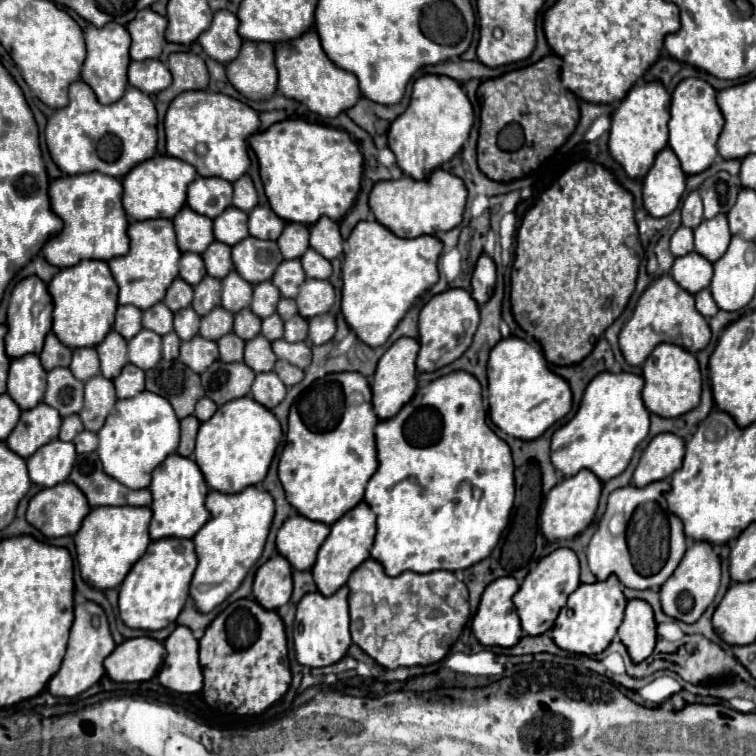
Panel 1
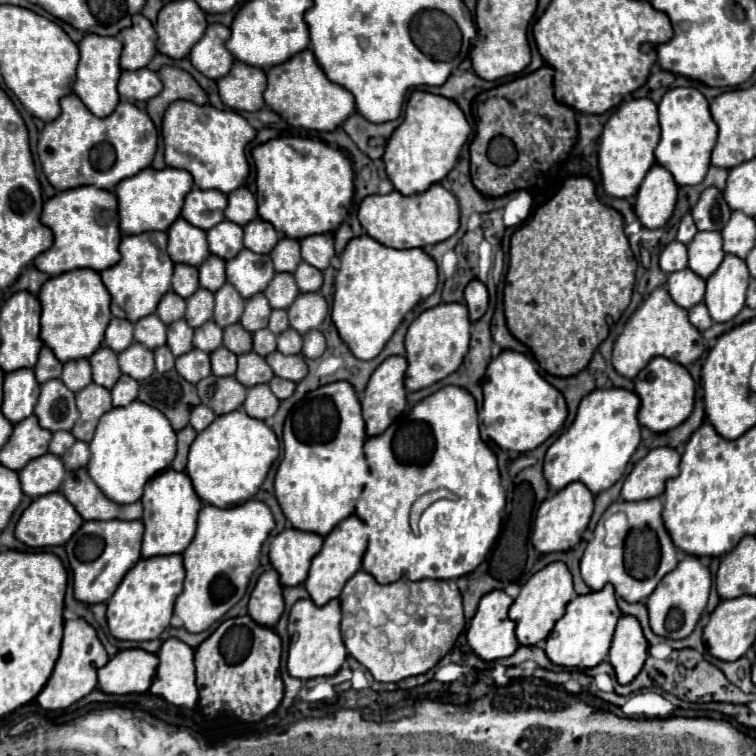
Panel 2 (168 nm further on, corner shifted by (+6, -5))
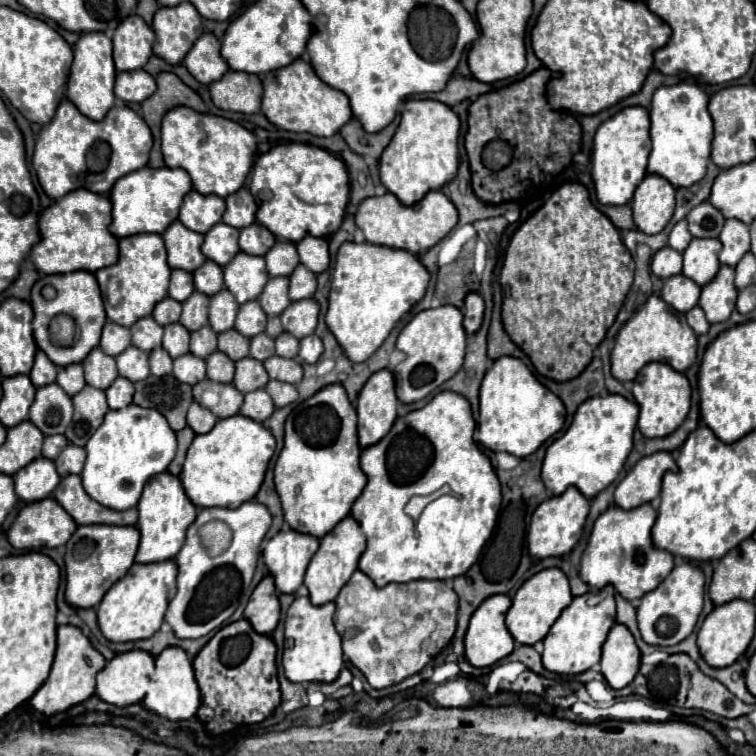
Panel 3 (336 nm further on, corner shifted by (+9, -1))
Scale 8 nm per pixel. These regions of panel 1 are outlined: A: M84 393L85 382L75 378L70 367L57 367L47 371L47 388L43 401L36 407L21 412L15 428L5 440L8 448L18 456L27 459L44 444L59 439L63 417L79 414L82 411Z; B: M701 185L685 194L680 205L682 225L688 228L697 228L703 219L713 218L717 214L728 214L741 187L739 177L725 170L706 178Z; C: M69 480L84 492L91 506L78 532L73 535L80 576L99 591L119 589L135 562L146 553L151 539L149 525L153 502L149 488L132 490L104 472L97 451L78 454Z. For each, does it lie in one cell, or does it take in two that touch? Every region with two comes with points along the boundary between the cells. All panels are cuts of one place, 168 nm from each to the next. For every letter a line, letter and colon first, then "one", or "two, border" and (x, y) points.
A: two, border (43, 400), (53, 407), (63, 416)
B: two, border (698, 189), (697, 192), (702, 200), (703, 218)
C: two, border (148, 507), (146, 505), (126, 504), (98, 505), (91, 508)

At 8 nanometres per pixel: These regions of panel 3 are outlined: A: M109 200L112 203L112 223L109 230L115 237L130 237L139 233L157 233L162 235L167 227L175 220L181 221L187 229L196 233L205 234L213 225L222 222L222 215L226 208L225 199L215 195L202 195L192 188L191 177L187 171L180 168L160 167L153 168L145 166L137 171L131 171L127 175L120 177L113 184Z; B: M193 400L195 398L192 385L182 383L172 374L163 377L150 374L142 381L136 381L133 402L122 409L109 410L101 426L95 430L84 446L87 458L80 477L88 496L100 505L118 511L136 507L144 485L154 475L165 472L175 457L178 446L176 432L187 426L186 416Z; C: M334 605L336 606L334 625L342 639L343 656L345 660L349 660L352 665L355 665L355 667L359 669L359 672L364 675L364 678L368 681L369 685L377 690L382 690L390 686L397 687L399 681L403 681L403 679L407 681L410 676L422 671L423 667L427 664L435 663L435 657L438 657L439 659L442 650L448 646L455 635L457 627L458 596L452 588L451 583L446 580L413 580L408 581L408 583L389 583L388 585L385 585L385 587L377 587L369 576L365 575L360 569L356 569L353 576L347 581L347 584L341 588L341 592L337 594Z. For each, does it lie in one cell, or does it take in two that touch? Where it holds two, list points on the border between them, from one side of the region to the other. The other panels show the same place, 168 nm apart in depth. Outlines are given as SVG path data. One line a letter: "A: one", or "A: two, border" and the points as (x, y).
A: two, border (192, 188), (182, 199), (177, 215), (178, 219)
B: two, border (133, 402), (143, 407), (156, 408), (165, 417), (167, 423), (176, 431)
C: one

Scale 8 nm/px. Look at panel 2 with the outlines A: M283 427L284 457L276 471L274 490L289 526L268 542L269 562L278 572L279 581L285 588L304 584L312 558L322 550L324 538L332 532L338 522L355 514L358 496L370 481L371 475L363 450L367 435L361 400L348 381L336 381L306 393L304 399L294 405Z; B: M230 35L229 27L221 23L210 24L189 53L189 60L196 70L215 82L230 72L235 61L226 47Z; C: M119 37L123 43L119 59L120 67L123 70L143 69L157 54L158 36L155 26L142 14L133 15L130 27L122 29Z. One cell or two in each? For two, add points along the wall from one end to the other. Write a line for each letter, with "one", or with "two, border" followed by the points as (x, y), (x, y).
A: two, border (288, 526), (315, 532), (323, 538)
B: one
C: one

